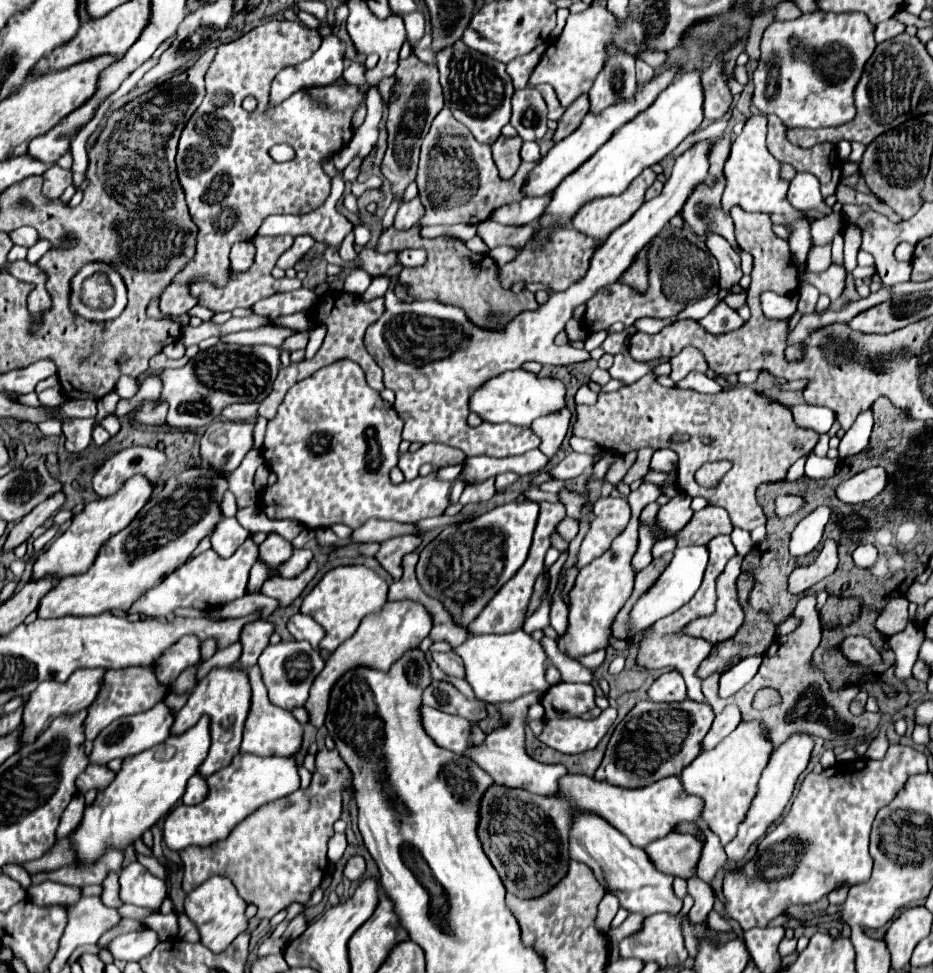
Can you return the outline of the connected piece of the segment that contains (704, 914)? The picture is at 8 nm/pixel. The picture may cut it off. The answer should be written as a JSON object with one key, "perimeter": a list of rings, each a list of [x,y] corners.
{"perimeter":[[[690,878],[688,880],[688,894],[694,898],[694,906],[688,912],[688,918],[692,924],[708,924],[708,914],[714,908],[714,894],[706,882],[700,878]]]}

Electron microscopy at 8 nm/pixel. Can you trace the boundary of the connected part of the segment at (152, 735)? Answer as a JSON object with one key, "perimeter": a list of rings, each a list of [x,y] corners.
{"perimeter":[[[164,702],[156,704],[154,708],[150,708],[142,714],[122,716],[98,734],[98,738],[94,740],[92,754],[90,754],[90,762],[92,764],[108,764],[114,758],[126,758],[126,756],[140,754],[142,750],[148,750],[148,748],[164,742],[170,736],[172,724],[174,724],[174,712]]]}

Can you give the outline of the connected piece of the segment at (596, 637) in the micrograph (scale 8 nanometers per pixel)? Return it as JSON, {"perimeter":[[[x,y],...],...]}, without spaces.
{"perimeter":[[[644,482],[638,490],[630,492],[627,501],[632,511],[630,522],[626,526],[626,530],[614,540],[614,544],[608,548],[606,554],[602,554],[600,558],[592,560],[588,566],[584,566],[576,578],[576,584],[570,592],[570,626],[566,636],[558,638],[558,646],[560,650],[570,656],[570,658],[578,658],[582,654],[590,654],[594,650],[606,648],[608,646],[608,638],[610,638],[610,626],[616,618],[616,614],[620,612],[620,608],[624,606],[624,602],[630,598],[632,588],[634,588],[634,570],[632,570],[632,556],[634,556],[634,548],[638,548],[638,526],[640,526],[639,516],[644,507],[651,502],[655,502],[660,496],[660,488],[654,484]]]}

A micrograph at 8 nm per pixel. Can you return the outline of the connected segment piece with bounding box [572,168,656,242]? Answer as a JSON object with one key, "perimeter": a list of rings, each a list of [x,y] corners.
{"perimeter":[[[646,168],[630,188],[618,196],[604,196],[586,202],[572,218],[572,226],[586,236],[598,238],[600,242],[610,236],[614,228],[624,224],[644,202],[644,192],[656,180],[652,168]]]}

